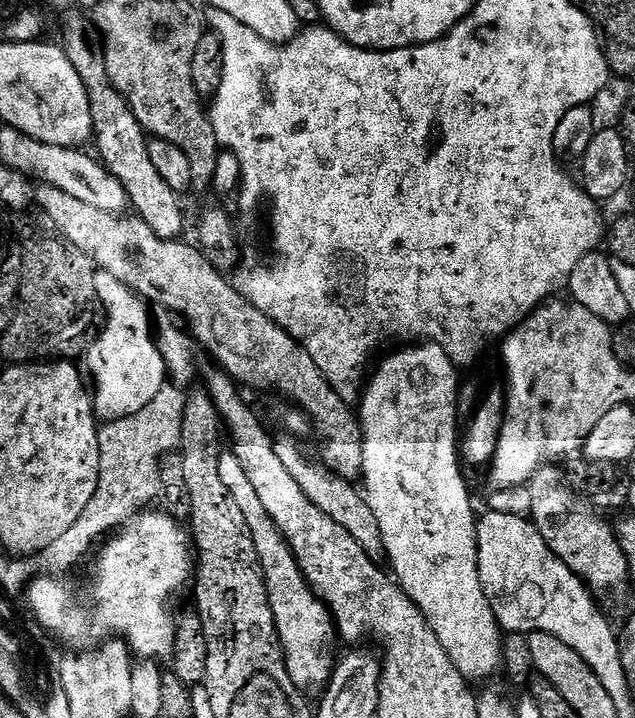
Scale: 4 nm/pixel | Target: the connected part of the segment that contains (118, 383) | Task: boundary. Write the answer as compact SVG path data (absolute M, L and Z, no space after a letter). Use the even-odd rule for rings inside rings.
M100 274L97 278L98 286L102 288L110 304L116 304L114 334L122 332L122 336L120 334L114 336L114 344L93 339L88 352L88 368L92 371L91 383L94 385L96 419L107 422L128 418L130 415L138 414L144 406L148 406L158 394L158 390L166 383L168 368L164 365L160 346L154 335L153 317L150 312L148 316L148 308L144 305L147 303L143 299L136 298L128 308L126 298L132 298L134 294L128 285L118 282L114 274ZM106 288L116 288L116 290L106 290ZM118 310L126 311L118 312Z

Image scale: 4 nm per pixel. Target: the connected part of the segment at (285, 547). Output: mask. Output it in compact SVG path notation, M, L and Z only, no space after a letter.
M221 451L218 471L222 473L222 482L230 485L244 515L244 523L251 528L256 538L260 565L264 568L265 576L268 577L270 610L274 610L276 629L280 635L280 644L284 648L286 670L290 678L300 686L303 685L304 676L327 677L334 667L332 636L334 640L337 635L331 612L308 585L308 580L302 574L290 546L284 540L284 535L276 529L270 514L266 514L266 506L262 506L262 498L258 498L258 490L254 490L254 482L248 480L246 470L236 457L235 451Z

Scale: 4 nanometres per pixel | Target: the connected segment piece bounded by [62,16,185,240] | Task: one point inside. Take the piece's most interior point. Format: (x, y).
(123, 144)

